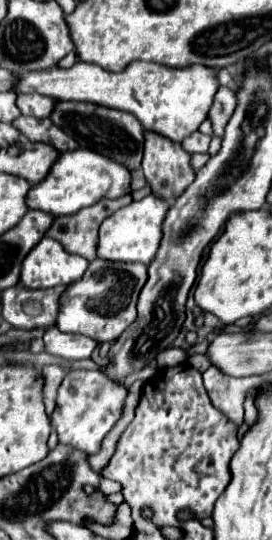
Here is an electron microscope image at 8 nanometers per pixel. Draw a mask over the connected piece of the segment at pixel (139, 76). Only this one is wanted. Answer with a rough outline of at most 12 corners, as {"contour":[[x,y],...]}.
{"contour":[[134,62],[22,72],[18,92],[134,114],[182,142],[218,80],[202,66]]}

